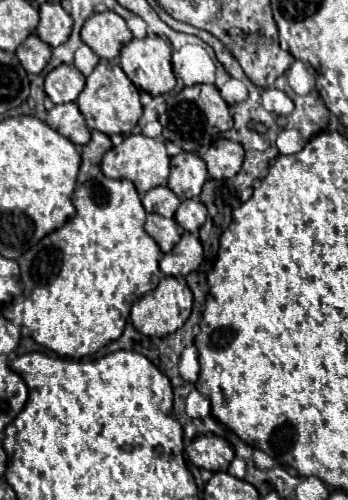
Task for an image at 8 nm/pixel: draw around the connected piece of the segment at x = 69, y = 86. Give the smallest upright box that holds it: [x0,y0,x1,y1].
[46,65,84,103]

